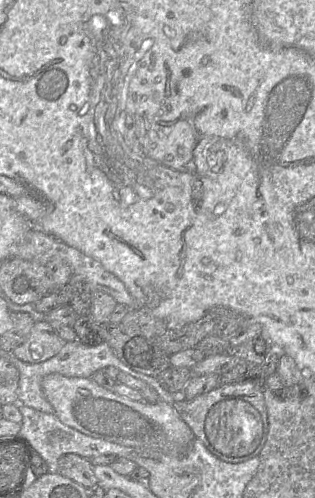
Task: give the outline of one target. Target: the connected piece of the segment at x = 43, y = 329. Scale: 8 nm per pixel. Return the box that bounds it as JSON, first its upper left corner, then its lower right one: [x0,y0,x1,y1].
[12,320,66,363]

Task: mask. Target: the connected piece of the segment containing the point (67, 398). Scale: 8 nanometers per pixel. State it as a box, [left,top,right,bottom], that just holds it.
[41,374,195,455]

